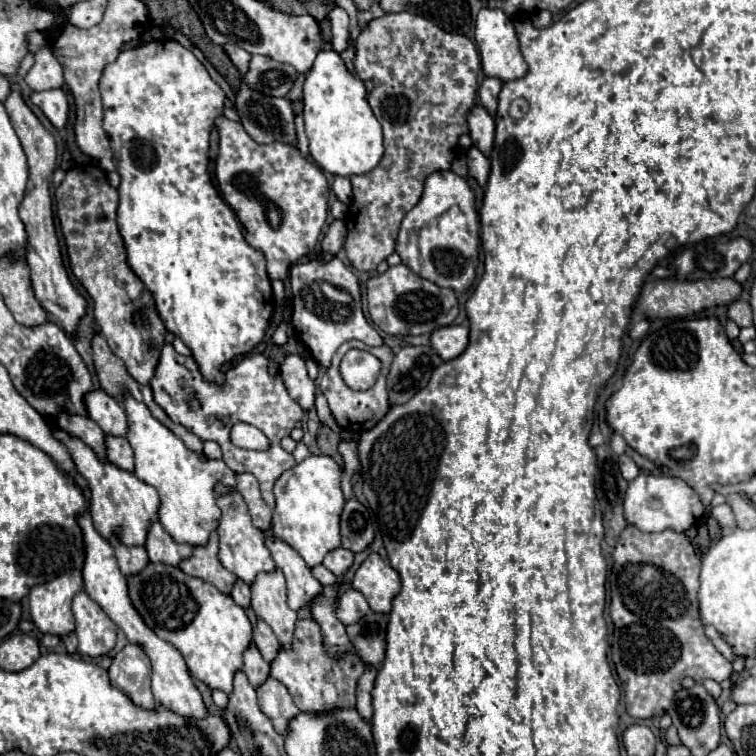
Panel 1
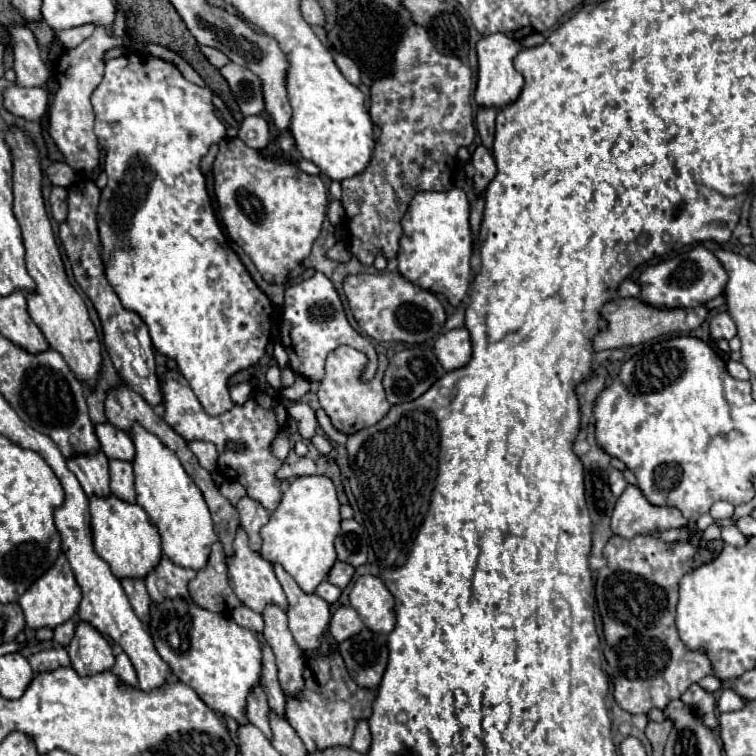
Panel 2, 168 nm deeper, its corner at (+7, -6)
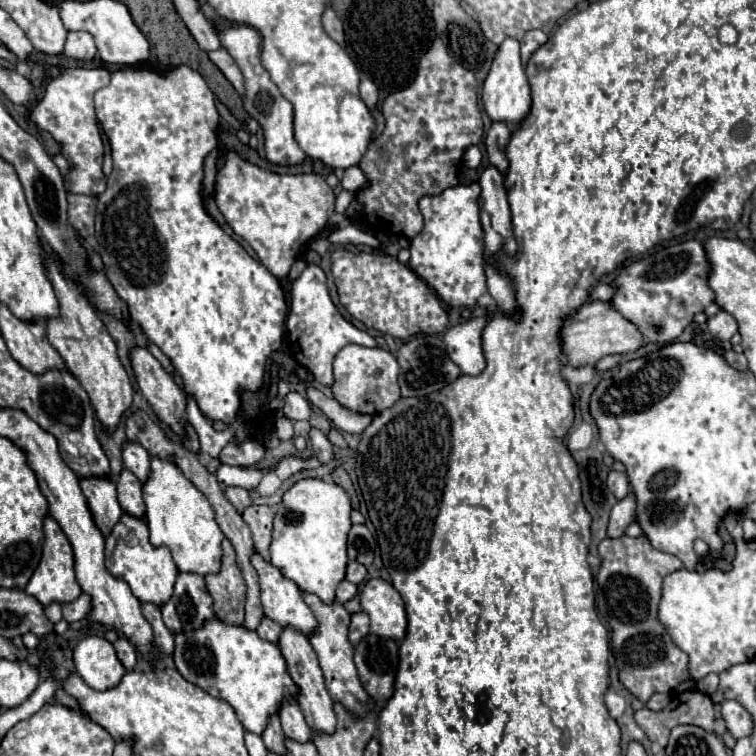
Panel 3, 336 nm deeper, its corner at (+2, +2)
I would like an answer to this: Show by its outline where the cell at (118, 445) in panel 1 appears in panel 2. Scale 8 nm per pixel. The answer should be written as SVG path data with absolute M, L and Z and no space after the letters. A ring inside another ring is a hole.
M110 461L110 489L112 495L120 497L122 501L136 503L136 491L134 491L134 473L132 465L126 461Z

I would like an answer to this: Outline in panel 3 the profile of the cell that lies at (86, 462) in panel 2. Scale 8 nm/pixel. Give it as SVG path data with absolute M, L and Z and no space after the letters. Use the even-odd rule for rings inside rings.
M109 475L81 477L81 489L87 497L87 503L97 527L103 531L103 535L109 535L109 531L113 529L113 525L119 521L123 513L117 499L115 481Z

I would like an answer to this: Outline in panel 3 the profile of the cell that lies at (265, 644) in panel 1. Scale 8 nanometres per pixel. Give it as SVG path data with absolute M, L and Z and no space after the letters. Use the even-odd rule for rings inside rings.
M285 697L281 703L281 725L283 725L283 733L295 741L309 741L311 739L311 729L297 705L297 701L293 701L293 697Z

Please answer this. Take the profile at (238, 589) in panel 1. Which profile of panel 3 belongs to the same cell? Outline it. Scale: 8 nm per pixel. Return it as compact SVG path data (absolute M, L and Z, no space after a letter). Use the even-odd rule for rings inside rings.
M263 617L261 619L261 623L259 623L259 627L255 629L257 631L257 635L259 637L263 637L263 639L267 639L267 641L277 641L279 639L279 633L281 633L281 625L279 623L275 623L275 621L271 621L269 617Z

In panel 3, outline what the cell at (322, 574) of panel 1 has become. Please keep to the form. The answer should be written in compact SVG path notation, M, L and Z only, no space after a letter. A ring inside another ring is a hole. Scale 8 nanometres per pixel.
M341 581L339 587L337 587L337 601L339 601L339 603L345 603L345 601L349 601L355 593L357 593L357 585L353 585L353 583L349 583L349 581Z

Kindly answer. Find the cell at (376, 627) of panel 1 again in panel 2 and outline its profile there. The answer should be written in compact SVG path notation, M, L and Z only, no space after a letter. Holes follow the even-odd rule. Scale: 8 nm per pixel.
M362 629L352 639L340 643L340 655L350 677L366 689L376 689L388 663L388 645L384 633Z

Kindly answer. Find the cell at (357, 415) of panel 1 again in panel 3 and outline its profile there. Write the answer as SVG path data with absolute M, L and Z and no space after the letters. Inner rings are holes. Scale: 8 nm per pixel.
M345 345L335 361L333 361L333 397L349 411L363 413L363 415L377 415L389 405L393 405L401 393L397 385L399 363L397 359L379 347L361 347L361 345Z

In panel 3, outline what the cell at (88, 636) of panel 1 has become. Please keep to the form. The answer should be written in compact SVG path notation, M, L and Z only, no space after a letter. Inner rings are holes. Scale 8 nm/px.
M87 635L77 643L73 649L73 661L83 681L97 691L111 689L125 673L113 645L99 635Z

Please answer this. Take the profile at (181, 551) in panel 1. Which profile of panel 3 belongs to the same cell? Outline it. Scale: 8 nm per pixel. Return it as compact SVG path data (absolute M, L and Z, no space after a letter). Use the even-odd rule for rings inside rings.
M179 573L175 591L167 603L161 605L167 629L197 629L201 621L215 617L211 597L205 589L205 577L199 573Z

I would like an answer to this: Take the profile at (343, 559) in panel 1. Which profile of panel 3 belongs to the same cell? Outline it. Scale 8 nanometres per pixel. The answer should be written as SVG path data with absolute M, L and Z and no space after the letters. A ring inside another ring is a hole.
M349 561L347 563L347 575L345 575L347 581L359 585L365 579L365 575L367 575L367 569L363 565L359 565L357 561Z

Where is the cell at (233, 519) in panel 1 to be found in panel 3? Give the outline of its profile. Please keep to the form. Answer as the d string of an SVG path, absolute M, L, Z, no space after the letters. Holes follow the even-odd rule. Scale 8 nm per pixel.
M257 551L251 557L251 563L259 575L259 587L261 587L261 605L263 613L277 621L281 627L291 625L305 635L313 633L317 627L317 621L303 601L297 585L287 579L277 567L267 563Z

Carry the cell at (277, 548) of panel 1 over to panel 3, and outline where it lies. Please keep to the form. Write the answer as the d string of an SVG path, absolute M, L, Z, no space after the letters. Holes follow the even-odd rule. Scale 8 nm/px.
M301 591L305 603L311 607L315 619L317 619L317 629L309 635L309 641L313 645L313 651L317 653L319 659L319 667L323 671L325 677L325 687L329 691L329 695L333 697L333 701L341 701L349 711L363 715L369 707L373 707L369 695L365 693L365 689L361 687L361 681L357 677L357 669L353 665L353 645L347 639L347 627L349 627L349 619L351 615L345 611L345 607L337 601L333 603L323 603L317 595Z

